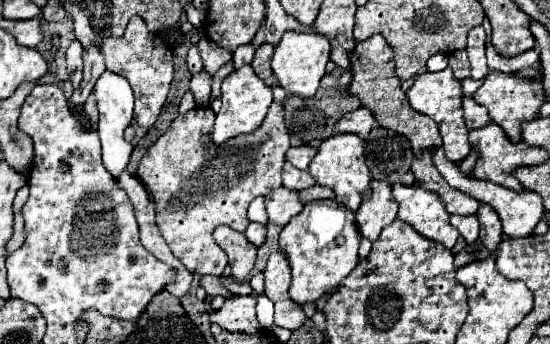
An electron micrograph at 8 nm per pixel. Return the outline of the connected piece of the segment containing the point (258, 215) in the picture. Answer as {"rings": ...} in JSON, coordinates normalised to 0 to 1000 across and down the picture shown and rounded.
{"rings":[[[464,576],[453,599],[453,640],[456,645],[471,645],[471,651],[485,651],[489,634],[485,634],[485,616],[482,616],[482,593],[478,593],[478,576]]]}

